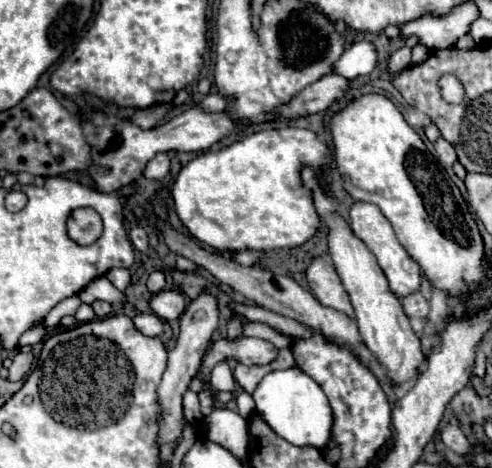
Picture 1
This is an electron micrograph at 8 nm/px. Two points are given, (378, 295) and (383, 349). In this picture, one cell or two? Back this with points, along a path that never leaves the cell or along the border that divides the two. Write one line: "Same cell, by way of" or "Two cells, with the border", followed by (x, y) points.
Same cell, by way of (375, 309)

